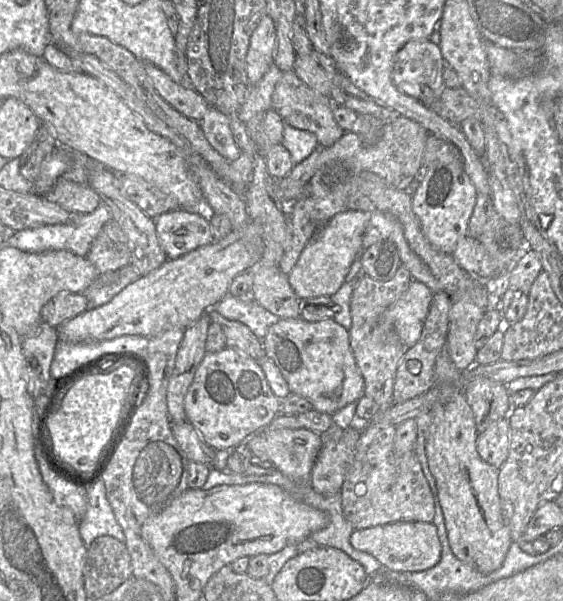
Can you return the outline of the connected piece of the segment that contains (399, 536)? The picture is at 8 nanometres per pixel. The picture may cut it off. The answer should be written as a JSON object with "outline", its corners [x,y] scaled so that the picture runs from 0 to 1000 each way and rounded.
{"outline":[[[700,869],[629,882],[623,907],[666,927],[686,948],[746,952],[771,943],[783,930],[785,907],[769,869]]]}

